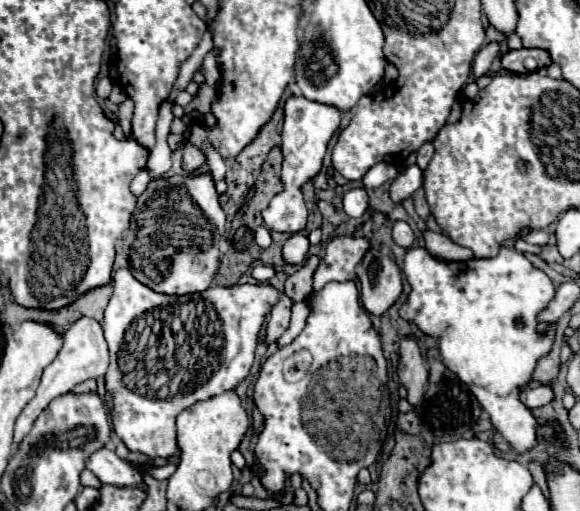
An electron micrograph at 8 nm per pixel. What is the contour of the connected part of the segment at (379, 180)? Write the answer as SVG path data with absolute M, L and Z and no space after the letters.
M376 164L374 168L368 170L368 174L364 176L364 188L378 188L382 186L384 182L388 182L390 178L394 180L398 176L398 170L392 166L392 164Z

